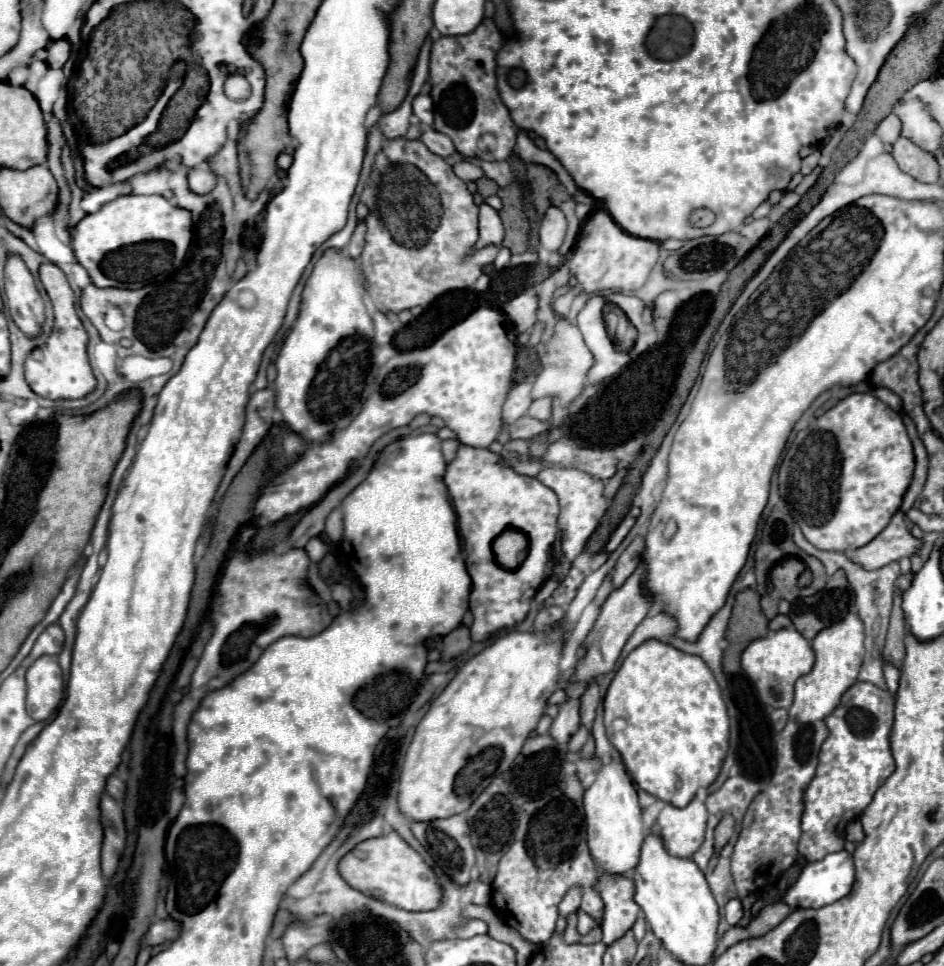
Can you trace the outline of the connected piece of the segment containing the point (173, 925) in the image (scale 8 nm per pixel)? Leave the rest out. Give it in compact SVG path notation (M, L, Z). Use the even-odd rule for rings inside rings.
M166 918L166 920L158 920L150 926L150 930L146 932L146 938L142 940L142 946L156 946L156 944L170 944L178 938L180 934L180 922Z

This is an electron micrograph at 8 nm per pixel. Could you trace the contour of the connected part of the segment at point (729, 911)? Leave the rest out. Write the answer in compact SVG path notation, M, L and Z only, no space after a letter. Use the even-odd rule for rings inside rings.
M734 898L734 900L730 900L730 902L726 904L724 916L726 916L726 920L728 920L730 926L736 926L736 924L740 922L740 918L742 918L742 904L740 904L738 898Z

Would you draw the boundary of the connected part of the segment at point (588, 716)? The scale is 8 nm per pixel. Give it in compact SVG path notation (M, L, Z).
M592 682L588 686L588 690L584 692L582 700L580 700L580 716L582 716L582 724L592 730L592 722L596 716L596 706L600 704L600 694L598 694L598 684Z

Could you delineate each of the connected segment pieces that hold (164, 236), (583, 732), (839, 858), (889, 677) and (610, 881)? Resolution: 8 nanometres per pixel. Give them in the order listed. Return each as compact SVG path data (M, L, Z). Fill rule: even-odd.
M120 196L104 204L98 212L84 216L72 230L72 248L78 262L88 270L96 286L118 286L118 288L142 288L152 284L162 272L176 270L192 242L192 214L184 208L172 206L164 196Z
M580 726L580 730L570 738L570 742L568 742L568 750L570 750L570 752L578 752L578 750L584 746L586 740L588 740L588 730L586 730L584 726Z
M846 850L828 854L824 860L820 862L810 862L802 874L798 876L798 880L790 886L790 890L784 896L784 902L792 908L822 908L830 902L836 902L840 898L844 898L850 888L854 884L854 860L852 854L848 854Z
M884 662L882 664L882 670L884 670L884 678L886 678L886 684L888 684L888 690L890 690L890 694L894 694L898 690L900 670L892 662Z
M602 872L598 890L606 904L602 920L602 942L610 946L634 926L640 906L634 902L634 880L630 876L612 876Z

